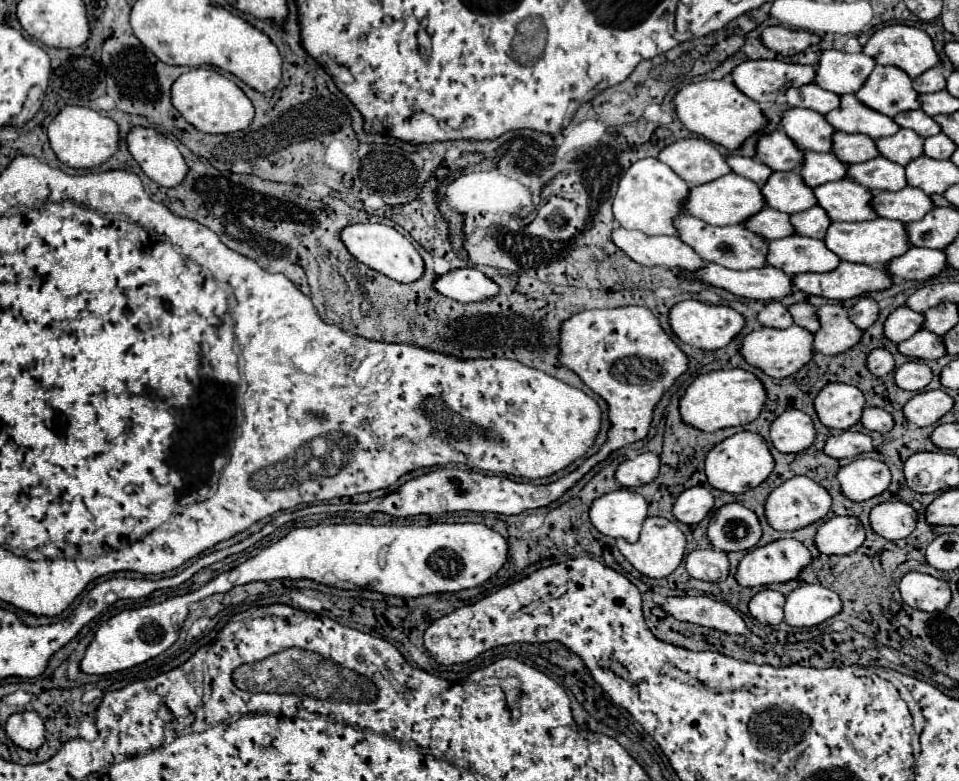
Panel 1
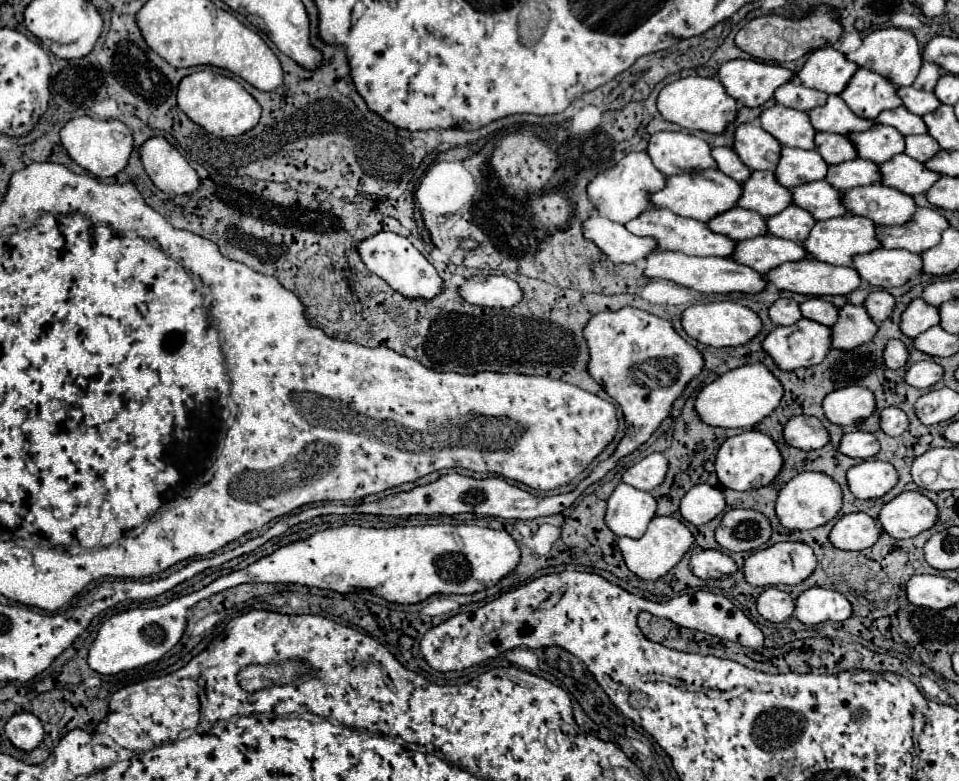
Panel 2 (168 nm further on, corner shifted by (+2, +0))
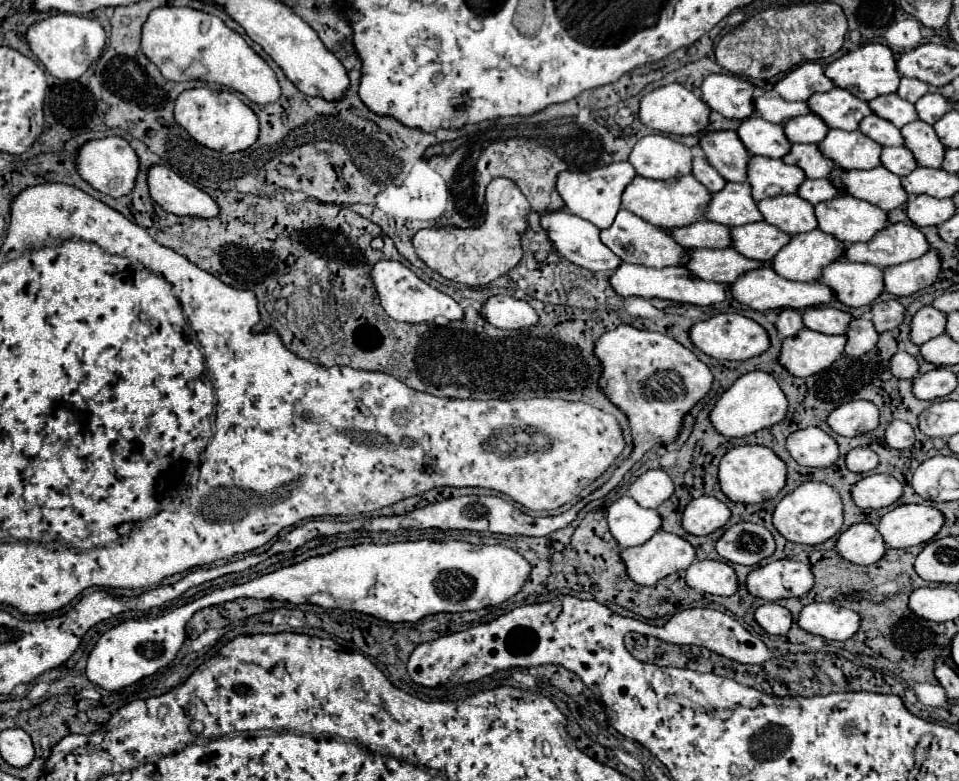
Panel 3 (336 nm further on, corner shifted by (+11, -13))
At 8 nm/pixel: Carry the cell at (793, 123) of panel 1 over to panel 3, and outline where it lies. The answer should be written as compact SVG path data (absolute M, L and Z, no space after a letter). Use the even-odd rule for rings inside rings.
M757 115L745 119L739 125L737 135L751 155L781 159L791 149L791 143L787 141L783 127L769 123Z

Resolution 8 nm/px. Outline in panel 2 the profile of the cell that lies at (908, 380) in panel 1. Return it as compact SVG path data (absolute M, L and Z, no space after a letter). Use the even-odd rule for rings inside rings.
M916 362L906 370L906 384L914 388L930 388L942 378L942 366L936 362Z

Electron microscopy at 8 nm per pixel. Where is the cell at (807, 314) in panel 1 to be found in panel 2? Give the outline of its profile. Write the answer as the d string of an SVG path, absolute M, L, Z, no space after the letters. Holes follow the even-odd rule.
M808 298L806 302L800 304L800 312L804 318L814 320L824 326L832 326L838 318L838 308L822 298Z

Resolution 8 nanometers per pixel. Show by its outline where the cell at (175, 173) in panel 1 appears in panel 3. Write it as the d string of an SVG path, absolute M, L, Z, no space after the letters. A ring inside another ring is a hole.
M153 165L149 171L151 197L169 213L185 217L213 219L219 215L219 207L211 195L183 181L167 167Z

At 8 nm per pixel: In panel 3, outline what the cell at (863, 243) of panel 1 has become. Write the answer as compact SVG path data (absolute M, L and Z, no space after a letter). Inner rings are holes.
M821 229L797 233L773 257L771 267L777 275L789 281L817 281L821 269L843 257L845 245L825 235Z

